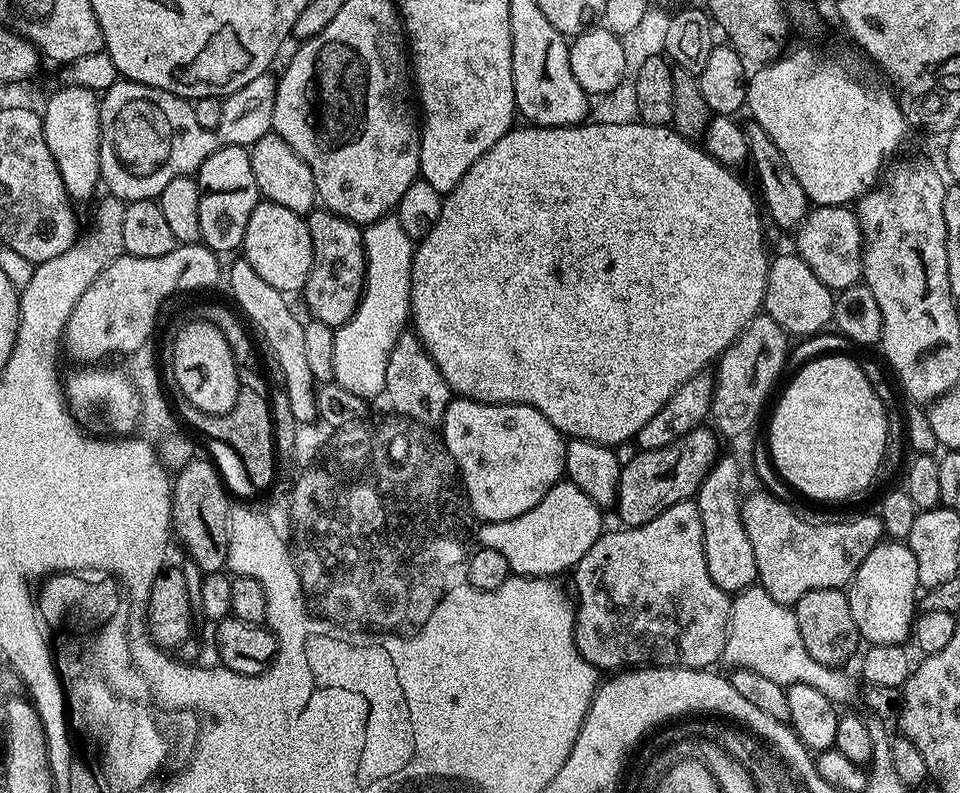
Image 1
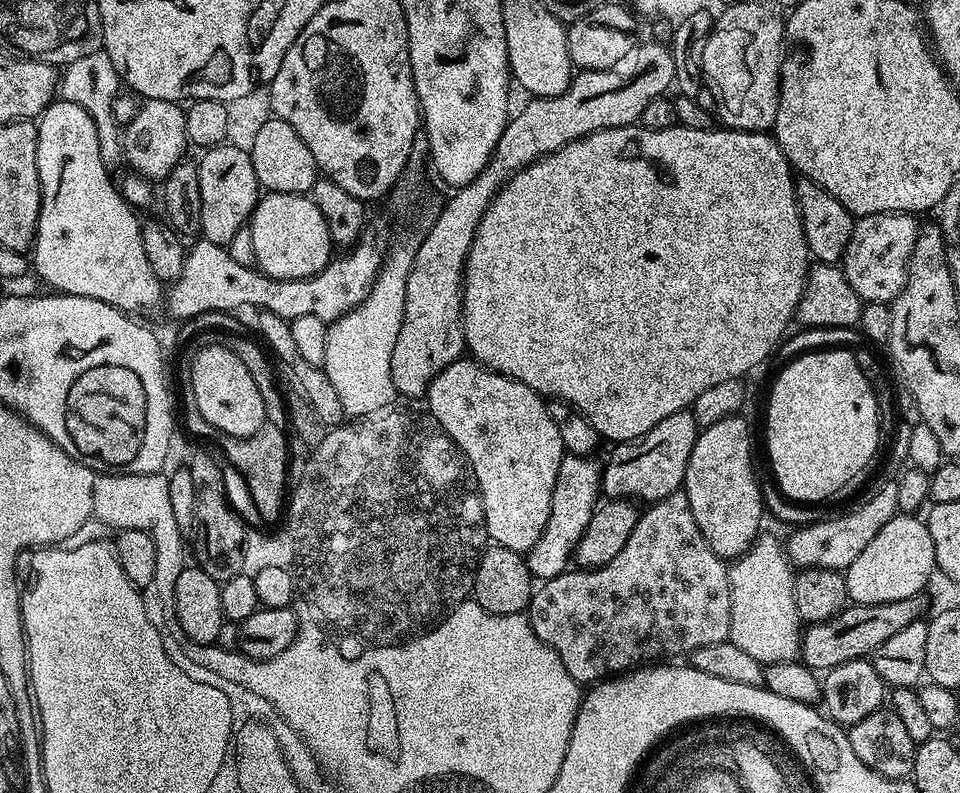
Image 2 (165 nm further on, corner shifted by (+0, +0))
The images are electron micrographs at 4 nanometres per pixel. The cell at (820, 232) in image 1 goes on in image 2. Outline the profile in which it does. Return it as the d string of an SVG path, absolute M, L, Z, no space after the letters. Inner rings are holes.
M883 212L882 214L861 216L853 223L852 235L842 259L842 271L846 282L850 282L850 286L854 286L854 294L858 294L861 301L869 304L891 305L904 288L904 283L908 281L908 264L912 260L912 251L916 245L918 231L916 220L915 215L907 212Z

